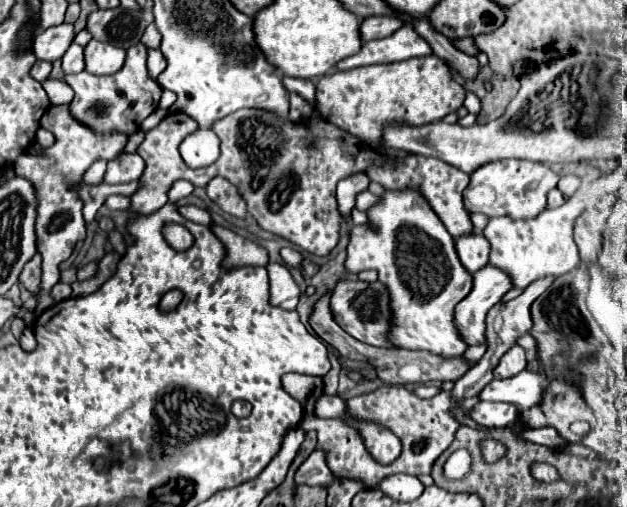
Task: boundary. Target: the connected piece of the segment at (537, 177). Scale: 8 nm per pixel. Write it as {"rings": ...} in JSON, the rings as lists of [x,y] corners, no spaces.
{"rings":[[[497,160],[489,162],[477,168],[477,172],[471,174],[471,182],[467,190],[463,192],[465,210],[467,212],[481,212],[489,218],[493,216],[511,216],[513,220],[519,218],[533,218],[541,210],[545,210],[547,194],[553,190],[559,182],[559,176],[539,162],[529,160]]]}

